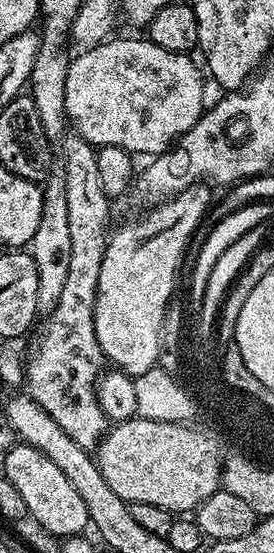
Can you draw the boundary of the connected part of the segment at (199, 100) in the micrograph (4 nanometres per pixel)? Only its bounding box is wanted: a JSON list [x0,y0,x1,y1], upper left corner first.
[64,36,207,156]

